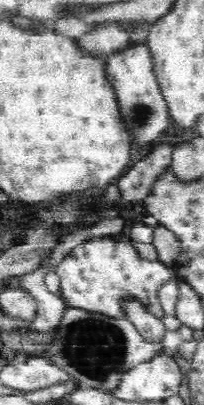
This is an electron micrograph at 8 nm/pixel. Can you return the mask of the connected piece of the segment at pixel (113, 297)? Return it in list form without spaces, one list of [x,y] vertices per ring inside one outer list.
[[[105,239],[105,241],[91,241],[85,243],[77,249],[73,249],[69,256],[64,259],[57,266],[55,271],[59,276],[59,291],[58,299],[66,306],[67,309],[79,309],[80,312],[98,312],[111,317],[118,317],[123,319],[122,312],[120,311],[120,301],[118,301],[118,294],[121,291],[130,291],[133,296],[139,297],[143,301],[143,305],[147,307],[150,313],[160,320],[163,319],[163,309],[161,308],[159,299],[157,298],[157,289],[163,284],[175,282],[175,273],[171,266],[164,265],[159,261],[146,261],[141,259],[133,250],[129,243],[125,243],[122,239]]]

